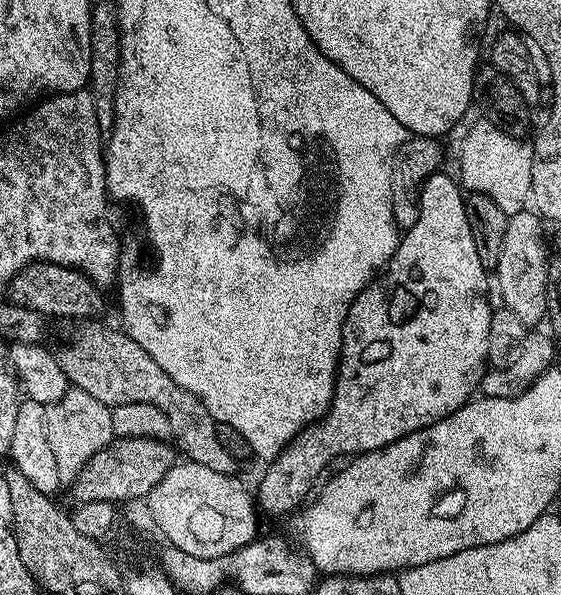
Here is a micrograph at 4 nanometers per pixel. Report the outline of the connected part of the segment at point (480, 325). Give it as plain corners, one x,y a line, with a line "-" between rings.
444,173
429,176
419,188
419,206
417,208
417,220
400,236
395,253
390,257
383,273
378,274
369,286
357,294
351,309
347,313
347,321
343,325
343,337
341,338
341,362
337,365
337,384
333,386
333,400
329,402
329,411
324,419
312,423
310,427
299,432
279,453
277,459
268,464
269,467
261,475
261,484
255,487
255,502
262,512
269,515
285,515
288,511
296,512
310,498
314,490
313,482
325,471
325,466
332,459
340,455
344,457
356,457
367,451
374,451
380,447
391,445
399,441
403,436
415,433
424,427
435,425
435,421
443,421
451,413
458,411
462,405
474,398
475,392
480,388
481,377
487,370
487,341
491,329
491,317
494,308
489,307
489,299
485,294
491,291
491,283
485,280
487,268
479,261
479,253
475,253
475,237
471,237
471,228
467,225
467,213
465,212
465,195
459,186
458,180

